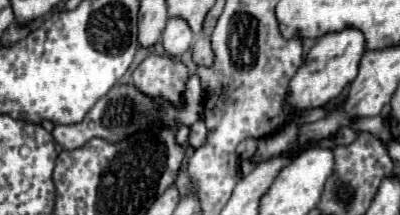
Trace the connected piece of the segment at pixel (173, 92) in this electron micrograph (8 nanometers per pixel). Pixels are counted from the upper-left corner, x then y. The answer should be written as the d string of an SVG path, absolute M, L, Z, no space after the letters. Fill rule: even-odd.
M149 55L135 71L133 83L137 89L151 97L165 97L171 103L179 103L181 91L185 89L187 67L173 57Z

